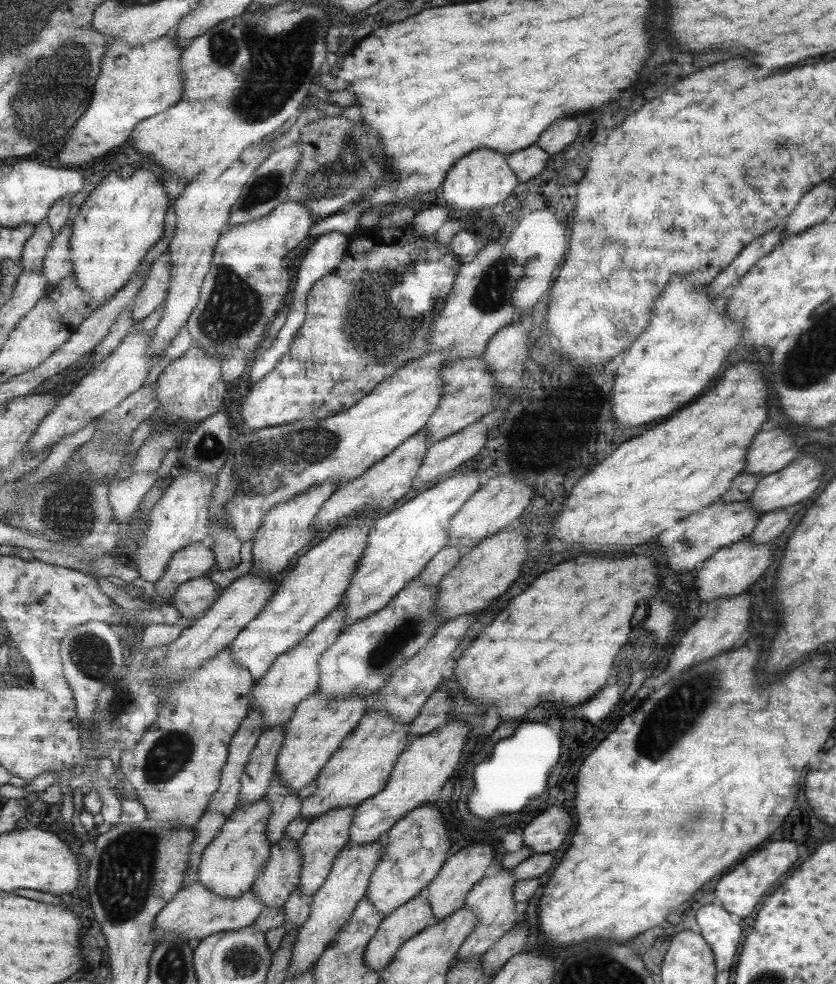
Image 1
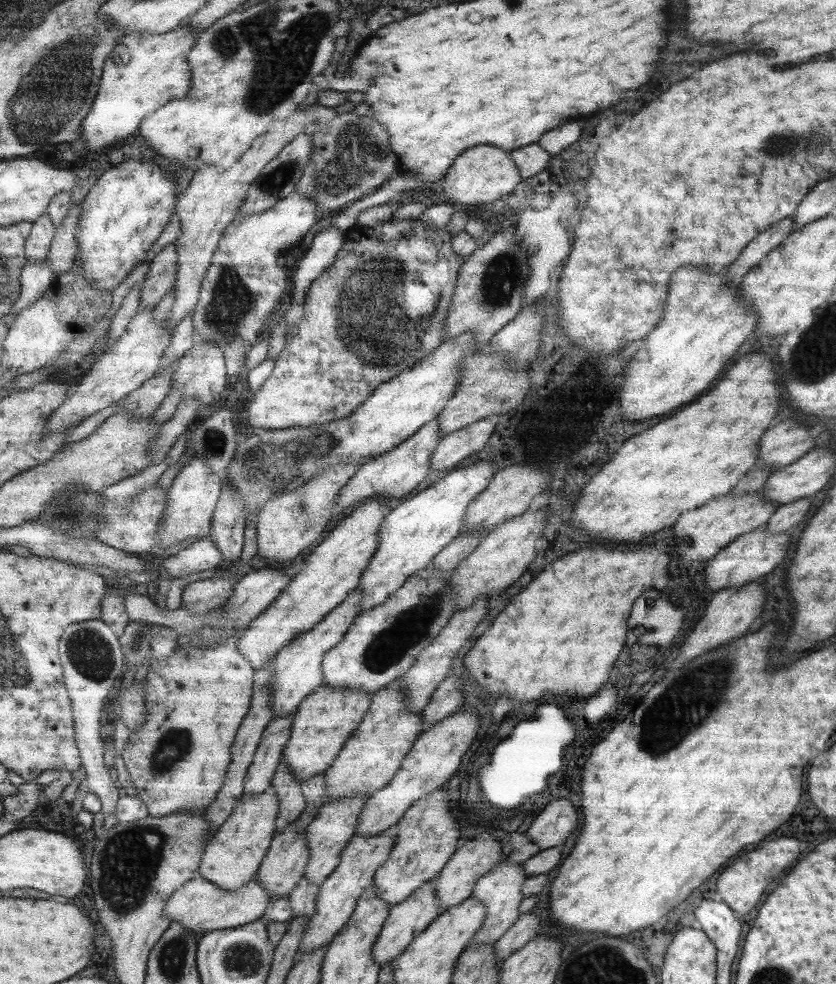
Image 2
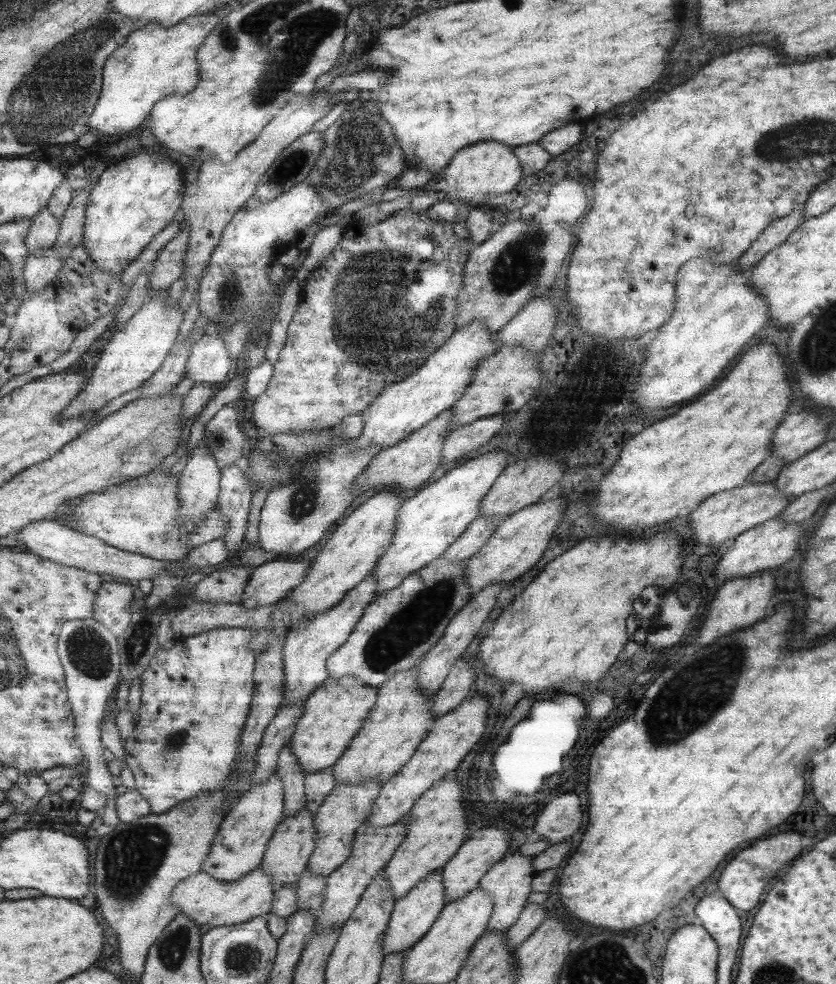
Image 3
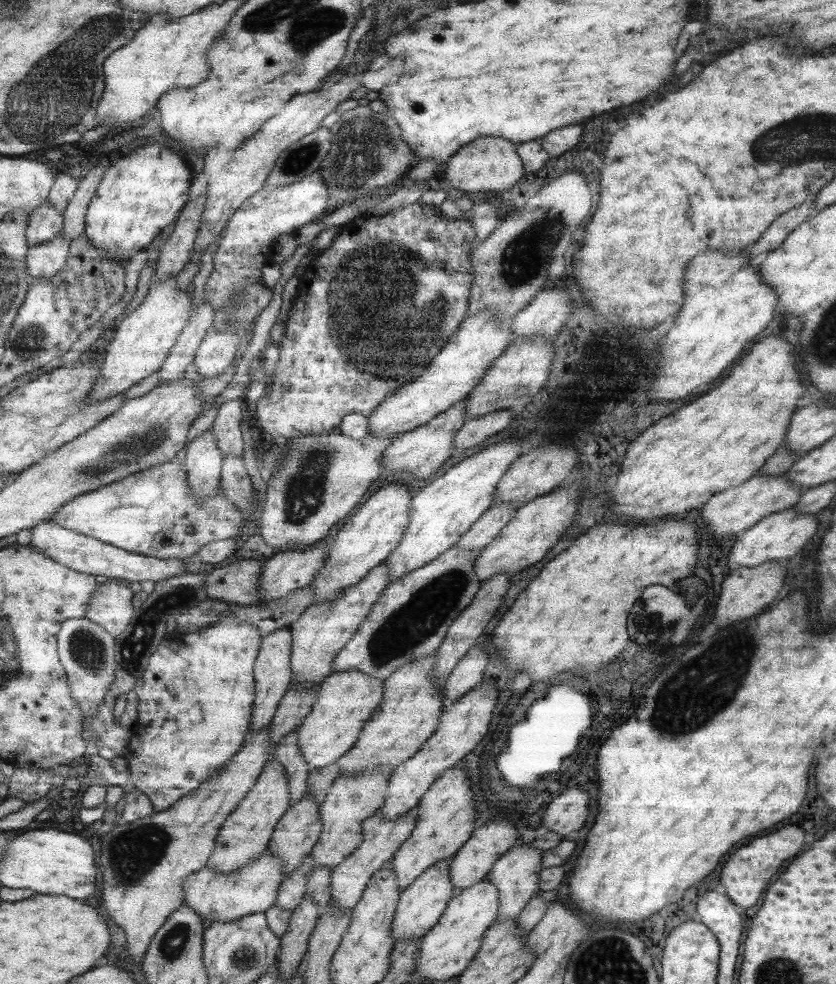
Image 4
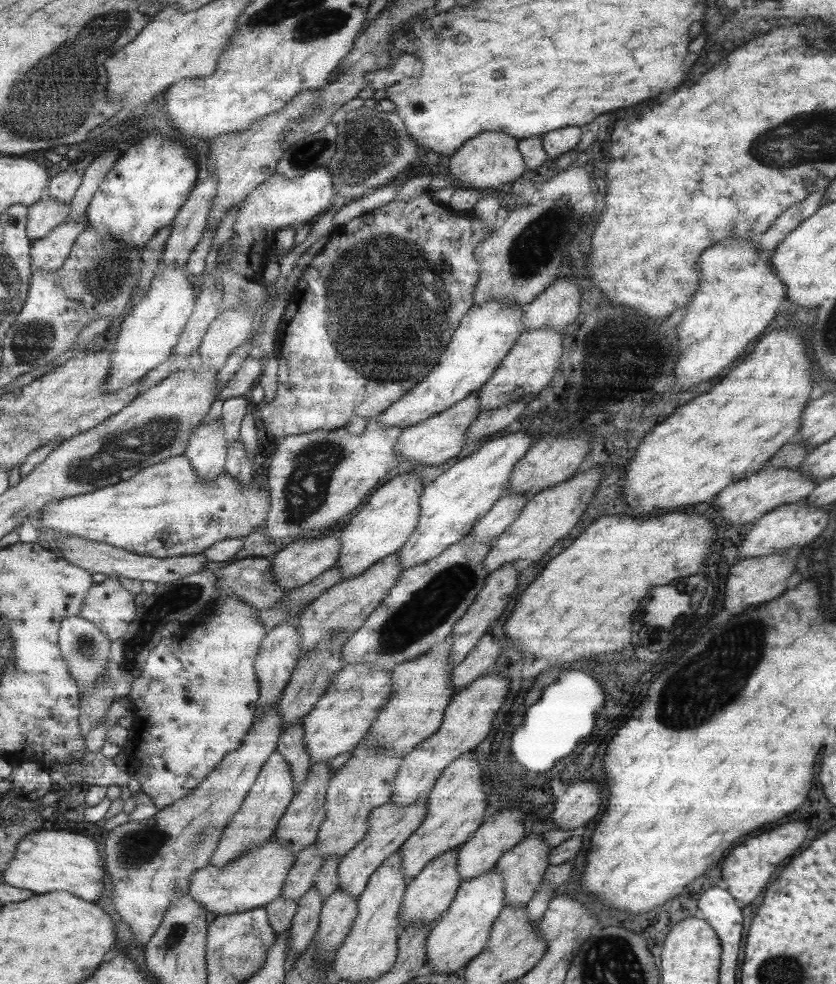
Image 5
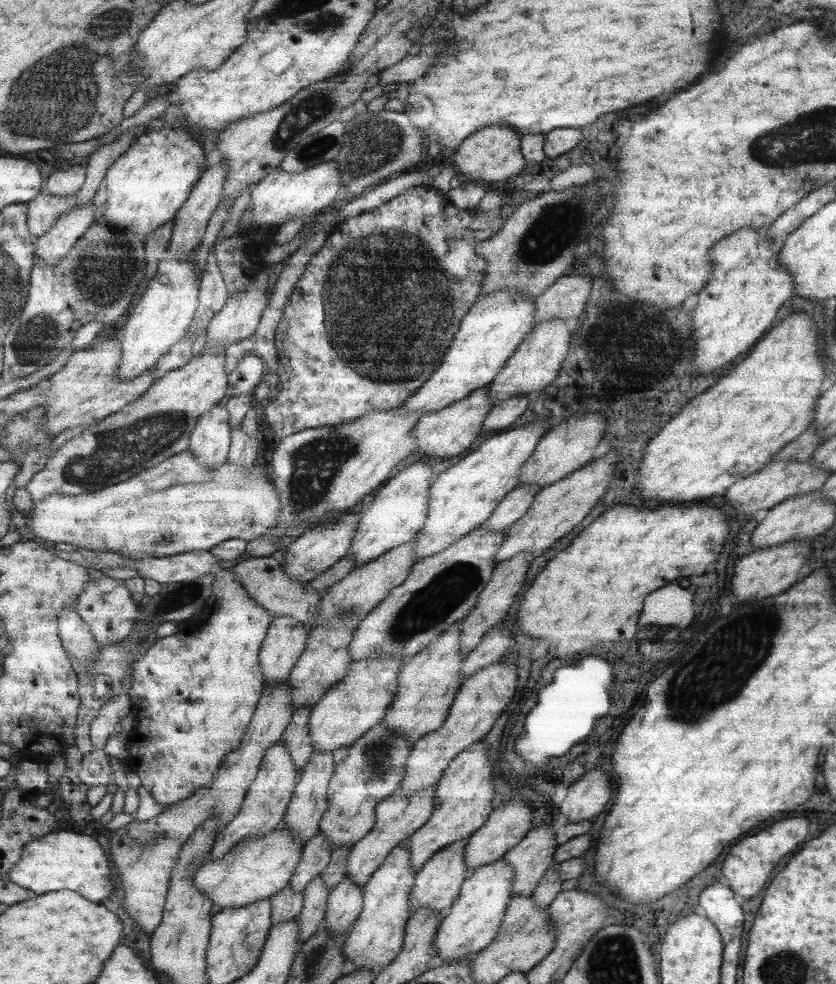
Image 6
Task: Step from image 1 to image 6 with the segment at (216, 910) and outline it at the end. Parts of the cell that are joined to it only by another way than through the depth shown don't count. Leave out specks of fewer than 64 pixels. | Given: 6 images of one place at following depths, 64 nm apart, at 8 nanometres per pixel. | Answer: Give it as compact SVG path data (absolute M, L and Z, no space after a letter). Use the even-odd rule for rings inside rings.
M283 824L264 835L249 835L237 841L229 854L216 861L205 862L193 874L194 886L213 901L217 910L242 907L272 894L288 884L302 858L304 844L297 842Z

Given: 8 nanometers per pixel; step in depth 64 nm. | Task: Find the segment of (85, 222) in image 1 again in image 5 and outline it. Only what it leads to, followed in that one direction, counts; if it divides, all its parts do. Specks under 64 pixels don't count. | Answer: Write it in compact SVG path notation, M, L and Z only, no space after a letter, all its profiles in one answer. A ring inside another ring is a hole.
M155 132L146 133L139 144L131 146L117 159L105 182L95 193L87 212L88 226L98 230L106 239L121 239L132 247L141 249L159 228L171 224L173 216L178 214L187 197L190 196L189 192L194 190L195 180L197 180L197 166L193 160L193 152L189 148L173 142L171 138L161 138Z

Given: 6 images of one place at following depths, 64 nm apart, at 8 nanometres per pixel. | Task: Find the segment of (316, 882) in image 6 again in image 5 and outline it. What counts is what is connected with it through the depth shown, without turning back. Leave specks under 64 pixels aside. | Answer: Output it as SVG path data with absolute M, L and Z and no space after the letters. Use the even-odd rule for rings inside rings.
M310 887L297 900L297 911L287 929L289 956L297 958L312 942L319 924L322 896L315 887Z

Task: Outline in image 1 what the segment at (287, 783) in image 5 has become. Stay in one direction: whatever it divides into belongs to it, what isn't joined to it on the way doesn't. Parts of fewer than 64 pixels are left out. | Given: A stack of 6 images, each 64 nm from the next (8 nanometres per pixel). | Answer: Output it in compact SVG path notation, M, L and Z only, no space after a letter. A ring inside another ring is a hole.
M266 794L257 802L234 808L200 856L196 875L204 887L226 899L238 897L250 888L257 871L269 856L270 844L267 842L266 828L270 812L271 805Z

